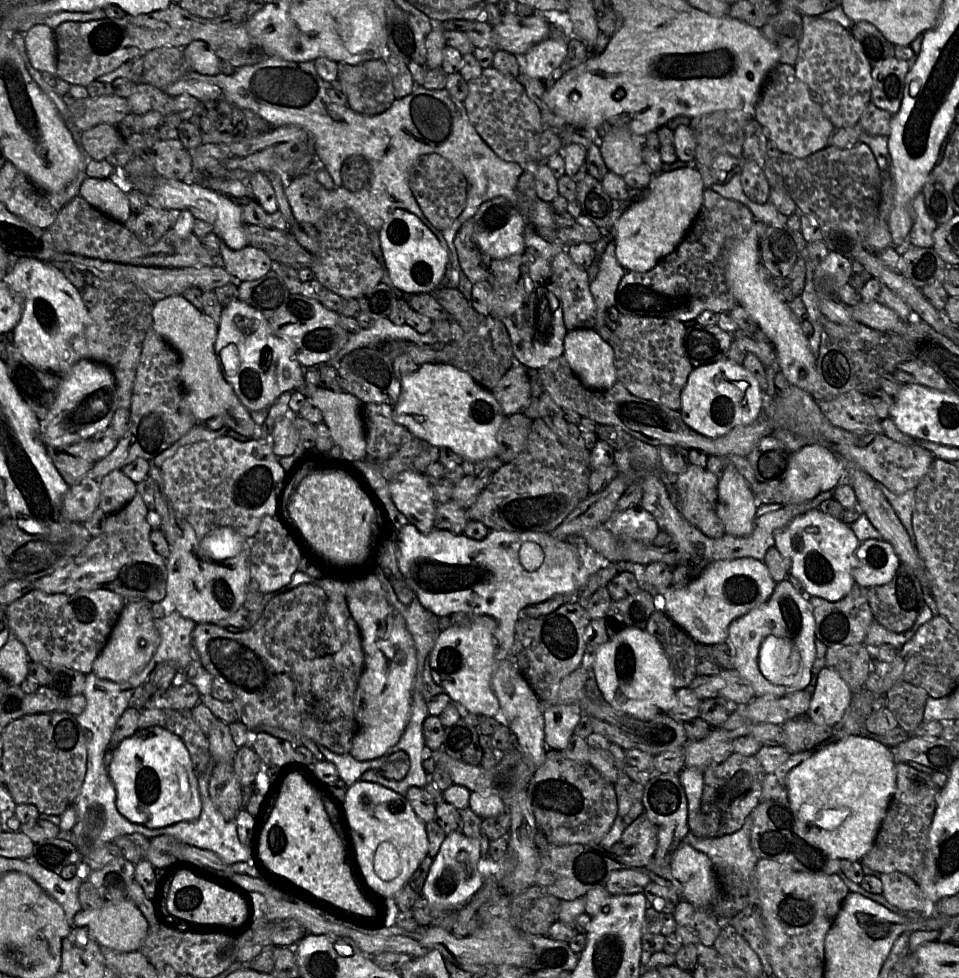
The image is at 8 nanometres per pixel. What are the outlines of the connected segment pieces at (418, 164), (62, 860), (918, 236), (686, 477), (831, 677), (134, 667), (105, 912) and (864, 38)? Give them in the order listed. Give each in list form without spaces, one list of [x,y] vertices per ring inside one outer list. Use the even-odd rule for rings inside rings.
[[[437,153],[419,156],[409,173],[409,188],[426,219],[444,231],[459,217],[466,206],[468,184],[452,163]]]
[[[56,837],[35,843],[30,859],[59,874],[68,865],[78,865],[81,862],[81,853],[71,841]]]
[[[919,192],[913,199],[912,209],[914,213],[914,220],[909,233],[909,244],[913,247],[933,247],[933,233],[939,225],[928,215],[922,192]]]
[[[693,464],[675,476],[678,510],[690,524],[710,538],[726,534],[716,513],[718,478],[706,468]]]
[[[825,667],[819,672],[807,715],[817,725],[834,727],[851,704],[853,694],[835,671]]]
[[[142,599],[127,600],[107,643],[93,662],[92,673],[97,677],[122,683],[140,672],[152,659],[160,643],[160,635],[150,604]]]
[[[128,898],[120,902],[106,901],[102,907],[97,909],[81,909],[74,916],[74,925],[87,928],[100,947],[107,947],[118,952],[139,951],[149,934],[147,919]]]
[[[866,21],[853,23],[850,32],[860,44],[872,67],[882,60],[895,56],[895,45],[871,23]]]

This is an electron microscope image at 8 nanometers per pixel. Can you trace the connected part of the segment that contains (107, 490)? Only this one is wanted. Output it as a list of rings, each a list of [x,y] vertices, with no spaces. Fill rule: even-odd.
[[[122,469],[113,470],[102,480],[99,507],[106,515],[122,509],[137,493],[137,485]]]

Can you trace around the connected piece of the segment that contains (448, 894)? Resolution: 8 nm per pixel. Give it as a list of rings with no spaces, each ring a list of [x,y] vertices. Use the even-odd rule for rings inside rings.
[[[463,832],[446,835],[438,854],[433,858],[428,876],[422,888],[422,896],[434,908],[442,910],[459,910],[481,889],[484,877],[478,869],[481,858],[480,840],[470,838]],[[468,870],[471,875],[468,876]]]

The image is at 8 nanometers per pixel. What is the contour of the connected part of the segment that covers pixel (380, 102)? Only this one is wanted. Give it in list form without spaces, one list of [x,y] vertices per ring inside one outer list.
[[[383,58],[357,65],[337,62],[338,80],[347,105],[363,115],[377,115],[395,101],[391,76]]]

